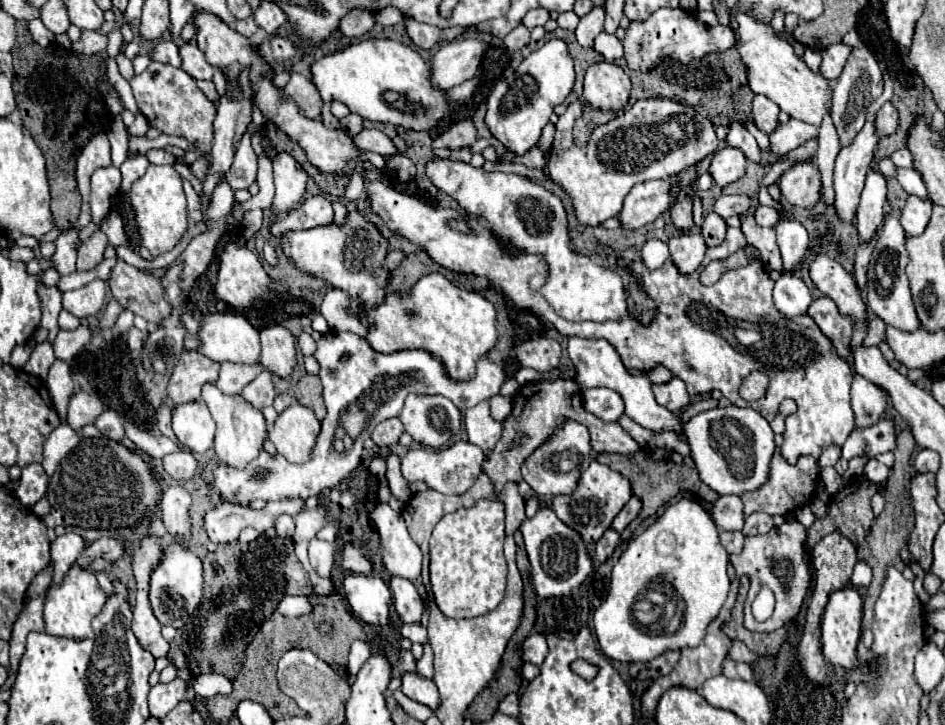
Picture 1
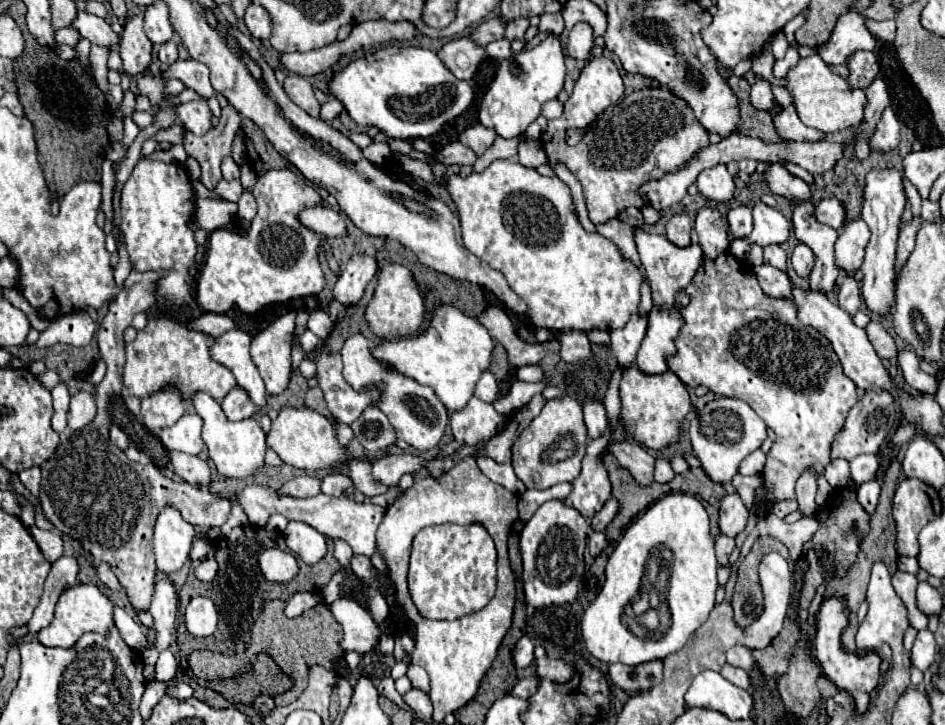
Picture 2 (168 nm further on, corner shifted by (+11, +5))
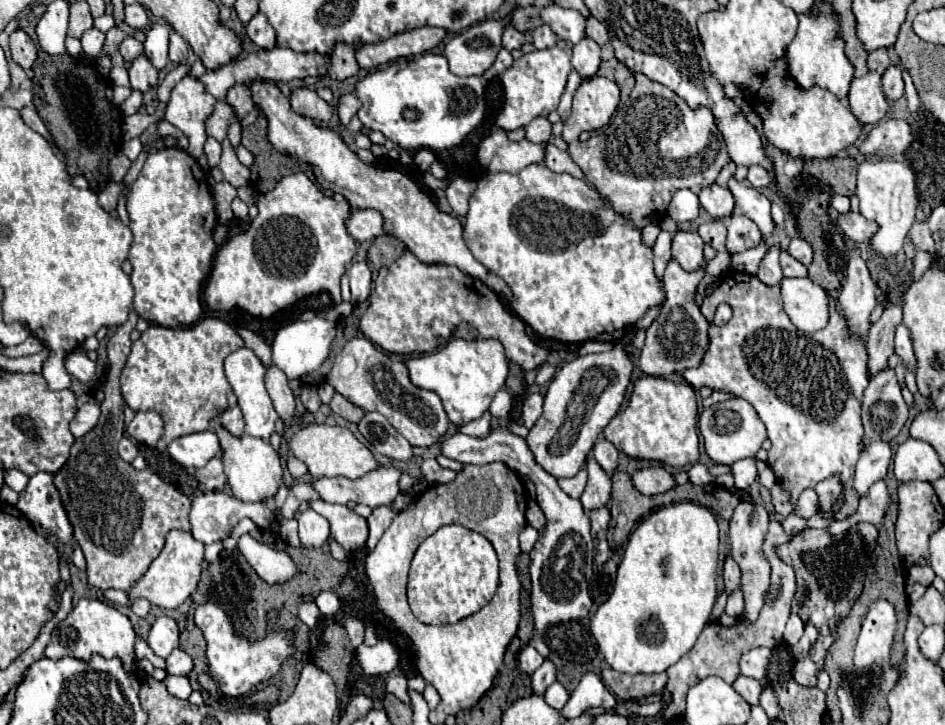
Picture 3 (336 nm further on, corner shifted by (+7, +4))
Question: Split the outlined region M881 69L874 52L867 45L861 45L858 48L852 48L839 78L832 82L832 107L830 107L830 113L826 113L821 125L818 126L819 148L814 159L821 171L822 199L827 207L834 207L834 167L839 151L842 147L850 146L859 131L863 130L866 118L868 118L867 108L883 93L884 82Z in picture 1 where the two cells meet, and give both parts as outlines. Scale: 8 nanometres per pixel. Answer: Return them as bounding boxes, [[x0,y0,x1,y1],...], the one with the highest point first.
[[830,45,884,147],[815,113,841,207]]

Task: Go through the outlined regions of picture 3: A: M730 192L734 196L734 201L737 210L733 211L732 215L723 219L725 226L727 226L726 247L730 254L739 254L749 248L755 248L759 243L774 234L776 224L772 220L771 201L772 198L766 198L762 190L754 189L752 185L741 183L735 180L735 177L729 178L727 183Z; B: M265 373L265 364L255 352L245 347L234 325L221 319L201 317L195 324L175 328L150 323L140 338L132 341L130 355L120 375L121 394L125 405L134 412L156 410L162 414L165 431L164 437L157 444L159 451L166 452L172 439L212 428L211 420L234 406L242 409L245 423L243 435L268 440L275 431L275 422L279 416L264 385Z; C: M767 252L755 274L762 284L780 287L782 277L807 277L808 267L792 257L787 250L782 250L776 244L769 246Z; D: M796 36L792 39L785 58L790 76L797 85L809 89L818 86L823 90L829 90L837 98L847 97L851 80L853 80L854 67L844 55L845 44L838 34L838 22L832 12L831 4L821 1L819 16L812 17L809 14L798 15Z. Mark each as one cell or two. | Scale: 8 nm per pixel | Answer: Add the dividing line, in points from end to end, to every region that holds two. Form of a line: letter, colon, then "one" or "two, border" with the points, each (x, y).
A: two, border (737, 209), (755, 224), (763, 239)
B: two, border (244, 347), (240, 346), (223, 361), (225, 377), (231, 385), (237, 405)
C: two, border (781, 249), (778, 252), (778, 261), (783, 276)
D: one

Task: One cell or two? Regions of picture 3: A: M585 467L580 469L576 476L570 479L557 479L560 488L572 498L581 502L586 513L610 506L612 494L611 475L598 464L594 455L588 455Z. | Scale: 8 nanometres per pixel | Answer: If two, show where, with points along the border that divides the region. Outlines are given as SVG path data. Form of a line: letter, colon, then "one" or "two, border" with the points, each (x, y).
A: two, border (586, 466), (586, 482), (579, 498)

